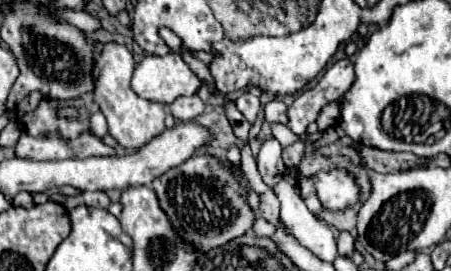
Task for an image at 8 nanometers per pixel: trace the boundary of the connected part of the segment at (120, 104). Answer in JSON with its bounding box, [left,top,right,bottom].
[93,43,165,149]

